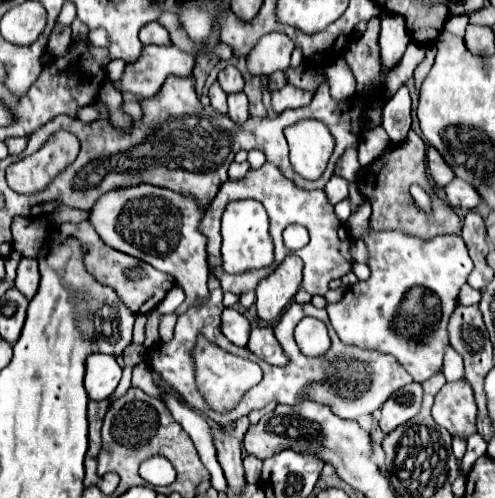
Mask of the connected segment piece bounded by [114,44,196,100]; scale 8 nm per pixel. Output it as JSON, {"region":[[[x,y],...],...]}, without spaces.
{"region":[[[168,44],[168,46],[144,46],[142,50],[142,56],[132,62],[132,64],[126,64],[124,68],[124,74],[118,82],[114,82],[114,86],[126,96],[126,98],[152,98],[156,96],[156,92],[160,92],[164,80],[168,76],[190,76],[192,70],[194,70],[194,64],[196,64],[196,56],[192,52],[184,52],[180,50],[178,46],[174,44]]]}

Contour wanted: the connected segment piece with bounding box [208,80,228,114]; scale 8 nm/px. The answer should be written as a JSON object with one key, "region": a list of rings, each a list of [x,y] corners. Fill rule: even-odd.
{"region":[[[216,80],[212,86],[210,86],[210,92],[208,92],[208,96],[210,96],[210,102],[212,102],[212,106],[214,106],[218,112],[226,114],[226,110],[228,110],[228,106],[226,106],[226,92],[220,88],[218,80]]]}

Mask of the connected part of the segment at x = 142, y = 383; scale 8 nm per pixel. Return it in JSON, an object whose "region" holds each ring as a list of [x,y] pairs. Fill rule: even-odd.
{"region":[[[142,362],[138,366],[134,366],[134,372],[132,372],[132,386],[144,390],[146,394],[152,394],[152,396],[160,396],[158,388],[154,386],[152,382],[152,371],[148,364]]]}

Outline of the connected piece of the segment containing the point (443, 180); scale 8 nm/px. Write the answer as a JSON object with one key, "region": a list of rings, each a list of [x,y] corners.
{"region":[[[432,146],[428,148],[428,172],[438,186],[448,186],[450,180],[454,178],[452,168],[444,162],[444,158]]]}

